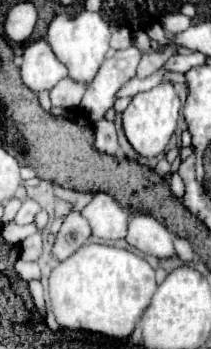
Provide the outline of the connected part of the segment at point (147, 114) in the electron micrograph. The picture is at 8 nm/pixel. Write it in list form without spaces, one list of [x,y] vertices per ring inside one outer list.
[[[162,81],[160,85],[156,85],[154,89],[146,91],[146,93],[138,93],[128,109],[122,113],[122,123],[124,123],[124,133],[130,141],[130,145],[142,155],[142,157],[156,157],[160,153],[164,153],[170,137],[176,131],[176,123],[178,123],[178,115],[180,115],[180,99],[178,93],[174,89],[174,85],[170,81]]]

